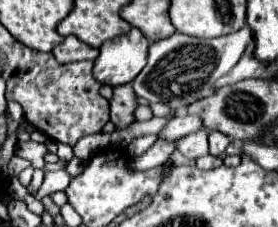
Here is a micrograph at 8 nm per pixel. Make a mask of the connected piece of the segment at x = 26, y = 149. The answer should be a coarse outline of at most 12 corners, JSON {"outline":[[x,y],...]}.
{"outline":[[20,142],[16,156],[30,160],[34,168],[44,168],[46,144]]}

